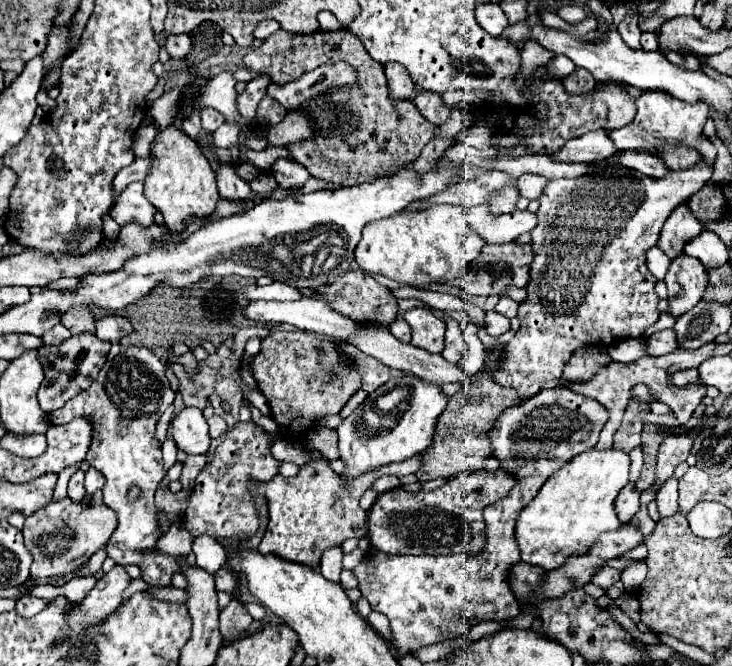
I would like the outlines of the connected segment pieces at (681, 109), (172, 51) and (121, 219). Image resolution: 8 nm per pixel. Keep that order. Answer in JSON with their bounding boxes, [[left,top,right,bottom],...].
[[610,92,716,162],[166,34,192,58],[110,182,154,228]]

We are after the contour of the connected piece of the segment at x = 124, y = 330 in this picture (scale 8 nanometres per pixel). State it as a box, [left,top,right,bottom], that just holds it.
[96,316,132,342]

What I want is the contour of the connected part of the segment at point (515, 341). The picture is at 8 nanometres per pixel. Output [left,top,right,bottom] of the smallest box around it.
[494,160,712,398]

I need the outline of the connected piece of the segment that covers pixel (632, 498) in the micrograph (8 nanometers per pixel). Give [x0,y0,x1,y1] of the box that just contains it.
[614,484,640,524]

